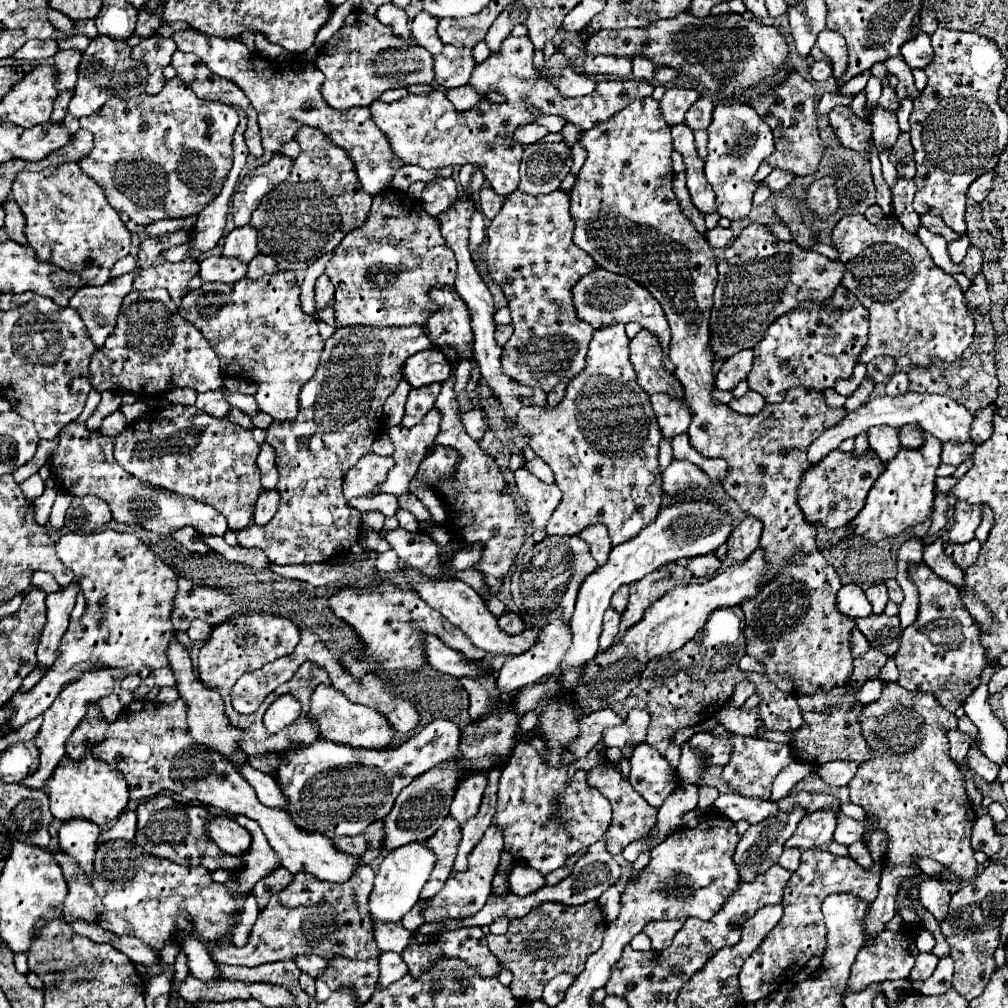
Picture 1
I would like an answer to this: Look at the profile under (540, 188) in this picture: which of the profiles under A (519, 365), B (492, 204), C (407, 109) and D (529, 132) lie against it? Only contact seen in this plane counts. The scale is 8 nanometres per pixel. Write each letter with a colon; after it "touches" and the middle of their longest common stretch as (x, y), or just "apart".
A: touches (538, 195)
B: apart
C: touches (519, 167)
D: touches (531, 143)

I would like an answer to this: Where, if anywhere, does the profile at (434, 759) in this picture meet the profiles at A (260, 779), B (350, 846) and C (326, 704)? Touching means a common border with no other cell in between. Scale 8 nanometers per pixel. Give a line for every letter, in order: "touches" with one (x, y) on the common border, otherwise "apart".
A: touches (282, 791)
B: touches (348, 835)
C: touches (354, 747)

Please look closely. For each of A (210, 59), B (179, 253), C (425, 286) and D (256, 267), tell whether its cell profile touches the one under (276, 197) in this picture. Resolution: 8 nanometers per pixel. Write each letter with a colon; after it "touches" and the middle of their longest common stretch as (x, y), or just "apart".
A: touches (341, 149)
B: apart
C: touches (358, 225)
D: touches (273, 259)

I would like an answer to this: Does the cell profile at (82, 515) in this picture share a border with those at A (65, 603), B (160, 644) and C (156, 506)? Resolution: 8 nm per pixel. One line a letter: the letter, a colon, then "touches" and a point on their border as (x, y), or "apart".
A: apart
B: touches (84, 533)
C: touches (98, 498)

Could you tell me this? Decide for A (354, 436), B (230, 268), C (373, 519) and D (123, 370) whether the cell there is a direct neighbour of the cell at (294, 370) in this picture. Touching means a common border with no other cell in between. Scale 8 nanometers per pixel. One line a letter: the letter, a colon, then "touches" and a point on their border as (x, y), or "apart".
A: touches (302, 387)
B: touches (225, 282)
C: apart
D: touches (206, 340)

